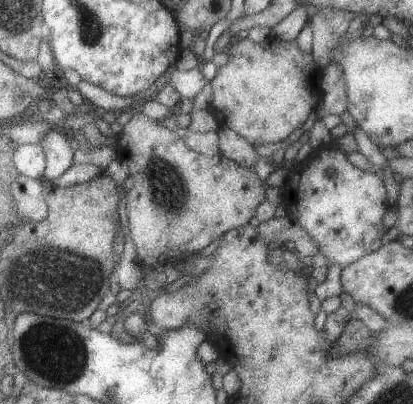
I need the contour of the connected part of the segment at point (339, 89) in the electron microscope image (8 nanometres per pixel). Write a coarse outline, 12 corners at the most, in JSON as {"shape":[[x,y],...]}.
{"shape":[[339,61],[321,70],[322,103],[315,116],[346,111],[346,84]]}

